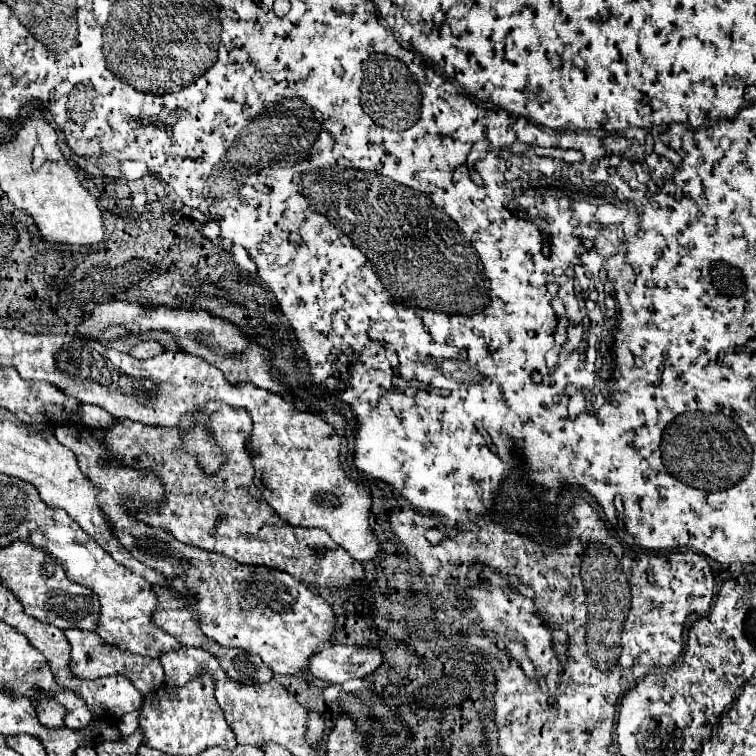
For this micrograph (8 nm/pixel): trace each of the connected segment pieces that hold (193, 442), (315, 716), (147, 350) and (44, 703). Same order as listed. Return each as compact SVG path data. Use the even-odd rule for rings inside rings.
M203 428L191 430L189 434L183 436L183 440L185 440L187 452L199 460L199 464L203 466L205 472L215 474L219 470L219 466L225 460L225 454L221 452L221 448L215 444L215 440Z
M307 710L307 714L309 714L309 722L307 722L307 734L305 734L305 738L307 738L307 742L311 746L315 746L315 750L319 750L319 740L323 736L327 724L321 718L321 714L315 712L315 710Z
M147 340L147 342L139 342L137 346L133 346L133 348L129 350L129 354L131 354L133 358L137 358L137 360L145 360L145 358L151 358L151 356L161 354L163 350L165 350L163 344L153 342L153 340Z
M39 696L35 710L37 710L37 718L39 718L41 726L45 726L45 728L63 728L65 726L63 718L65 718L67 710L59 702L53 702L53 698Z

